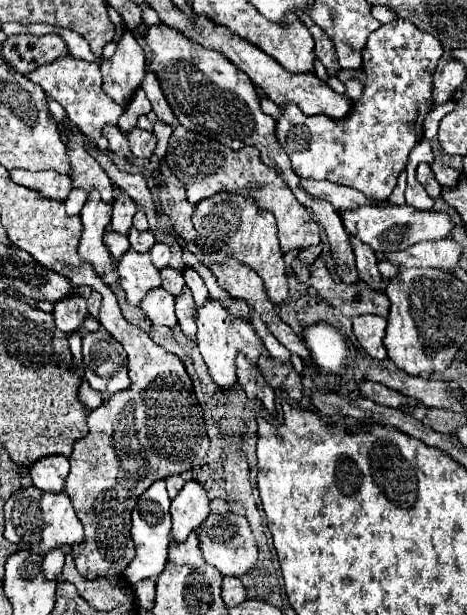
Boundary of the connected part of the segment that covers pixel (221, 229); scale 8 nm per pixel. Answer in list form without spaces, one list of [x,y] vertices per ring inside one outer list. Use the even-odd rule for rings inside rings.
[[[219,195],[195,207],[193,227],[197,231],[195,243],[203,247],[203,253],[211,257],[213,263],[223,263],[227,257],[235,257],[263,279],[271,303],[279,305],[287,297],[287,273],[283,267],[283,255],[279,251],[275,219],[271,213],[259,211],[255,203],[243,199],[241,195]]]

